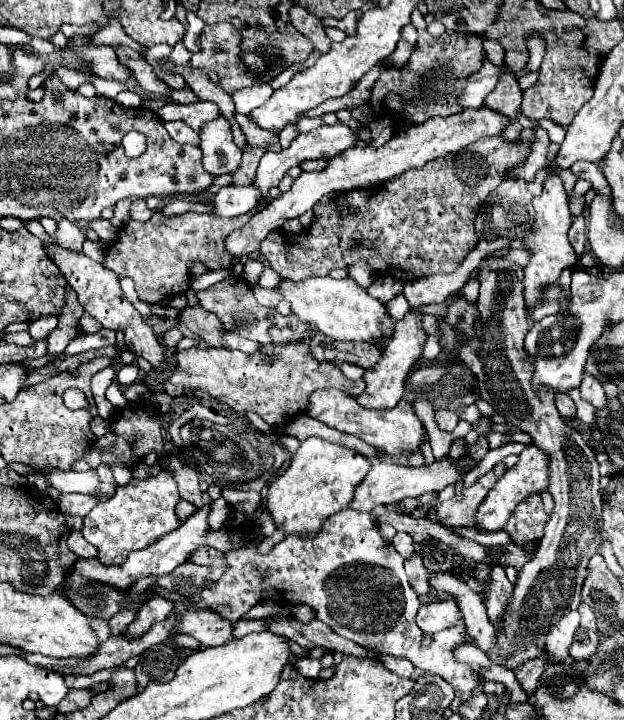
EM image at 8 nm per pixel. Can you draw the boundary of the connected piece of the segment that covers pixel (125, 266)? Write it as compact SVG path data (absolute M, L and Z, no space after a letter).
M254 207L242 217L222 219L216 215L200 215L200 213L182 213L182 215L162 215L154 213L150 221L128 221L114 243L110 243L104 265L118 273L126 275L136 283L138 297L146 303L160 303L172 293L184 293L190 287L190 269L196 263L202 263L208 271L232 269L234 257L224 249L226 235L230 231L242 227L248 219L254 217L264 207Z

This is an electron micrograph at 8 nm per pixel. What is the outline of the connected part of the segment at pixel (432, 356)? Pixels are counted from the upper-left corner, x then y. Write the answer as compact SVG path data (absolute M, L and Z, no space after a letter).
M428 335L426 343L424 343L422 356L427 360L435 360L441 352L439 339L433 335Z

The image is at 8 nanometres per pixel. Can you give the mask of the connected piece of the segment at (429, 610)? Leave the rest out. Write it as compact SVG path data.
M454 599L446 601L434 601L434 603L424 603L418 609L416 623L424 633L438 633L448 627L452 627L458 621L458 607Z

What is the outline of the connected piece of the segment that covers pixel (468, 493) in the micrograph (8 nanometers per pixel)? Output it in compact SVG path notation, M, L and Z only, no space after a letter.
M499 462L490 473L480 477L472 487L464 489L462 499L452 498L440 503L436 507L438 521L446 527L452 527L452 529L456 529L456 527L473 527L475 525L474 515L478 506L506 470L507 467L504 462Z

